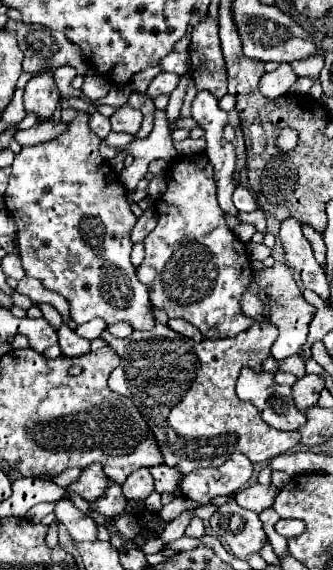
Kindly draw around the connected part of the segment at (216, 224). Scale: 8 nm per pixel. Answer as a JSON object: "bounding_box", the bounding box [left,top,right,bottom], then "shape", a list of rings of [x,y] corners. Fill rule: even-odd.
{"bounding_box":[137,154,253,340],"shape":[[[205,154],[175,158],[167,172],[167,192],[157,202],[157,226],[145,238],[145,260],[137,268],[139,280],[149,288],[151,302],[165,310],[169,318],[181,318],[201,330],[201,334],[209,340],[237,336],[247,330],[253,320],[249,320],[239,306],[241,294],[251,282],[251,262],[245,250],[245,244],[235,238],[231,228],[225,222],[225,212],[217,200],[217,180],[215,168],[209,164]]]}

